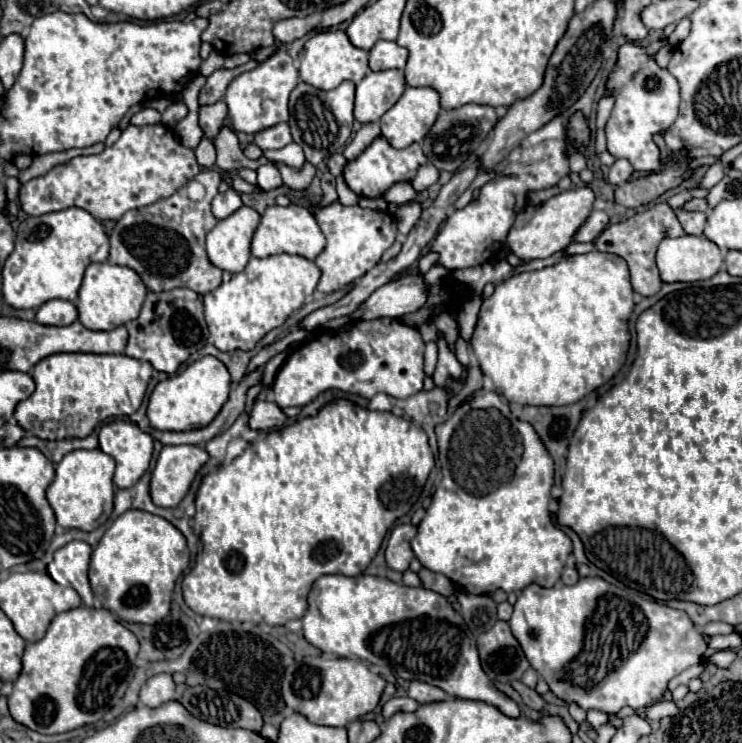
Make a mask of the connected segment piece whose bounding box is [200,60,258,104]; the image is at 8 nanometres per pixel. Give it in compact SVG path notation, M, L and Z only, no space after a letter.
M250 60L250 62L246 62L246 64L242 64L242 66L234 68L234 70L226 70L226 68L216 70L212 76L208 76L206 86L200 90L200 104L214 104L214 102L222 100L228 84L236 76L240 76L240 74L244 74L244 72L256 68L256 66L258 66L258 62L256 60Z

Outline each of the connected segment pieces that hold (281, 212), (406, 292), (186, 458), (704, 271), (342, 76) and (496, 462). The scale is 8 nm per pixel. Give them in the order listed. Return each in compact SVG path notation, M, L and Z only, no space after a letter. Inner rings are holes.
M298 204L268 206L266 212L262 214L260 226L252 238L252 254L256 258L268 258L268 256L286 252L286 254L298 254L308 260L314 260L324 250L324 246L326 246L326 238L320 232L314 214Z
M402 276L374 290L352 314L352 320L402 318L426 302L426 286L420 276Z
M178 444L164 446L152 470L150 496L158 506L178 506L186 496L196 472L208 460L202 446Z
M704 236L666 238L658 246L656 264L662 282L696 282L712 278L724 264L724 252Z
M324 30L312 34L300 52L300 78L318 90L332 90L344 80L358 82L368 74L368 70L368 52L352 46L344 30Z
M482 388L468 402L462 402L444 424L438 424L436 438L444 478L418 526L418 534L410 542L422 566L442 572L470 594L492 594L498 588L520 592L532 582L544 588L556 586L572 552L572 540L552 522L548 504L554 484L554 462L532 424L512 416L508 402L496 390Z

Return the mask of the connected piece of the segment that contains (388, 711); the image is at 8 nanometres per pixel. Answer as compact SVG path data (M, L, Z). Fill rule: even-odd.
M402 696L402 698L390 698L384 706L382 706L382 716L384 718L390 718L392 714L396 712L414 712L420 704L408 696Z

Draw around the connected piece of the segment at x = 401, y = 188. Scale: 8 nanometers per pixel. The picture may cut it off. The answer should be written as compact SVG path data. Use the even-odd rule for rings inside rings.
M400 182L396 184L396 206L408 204L414 200L414 188L410 182Z

